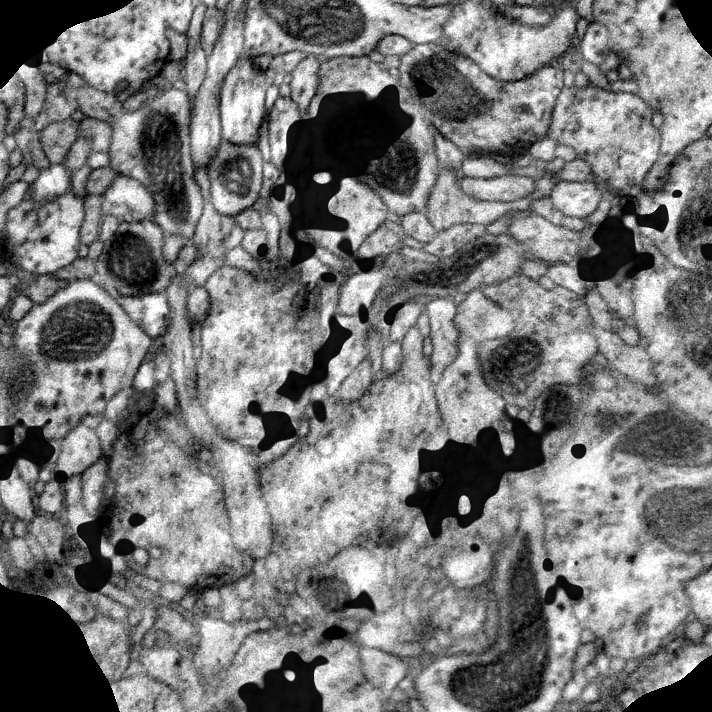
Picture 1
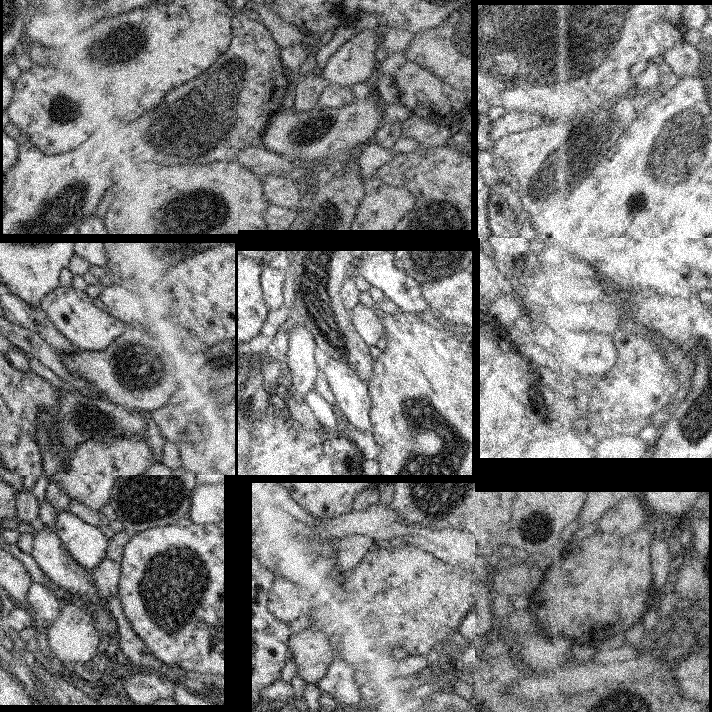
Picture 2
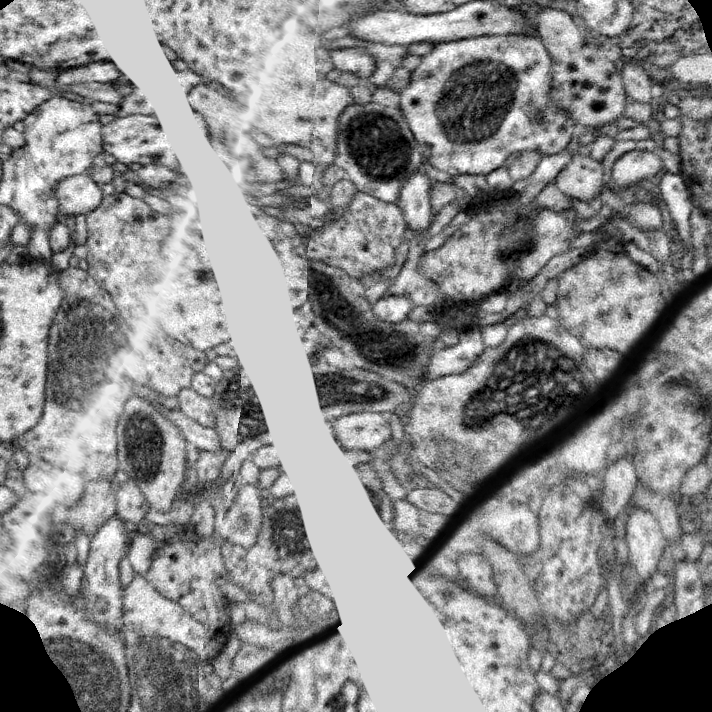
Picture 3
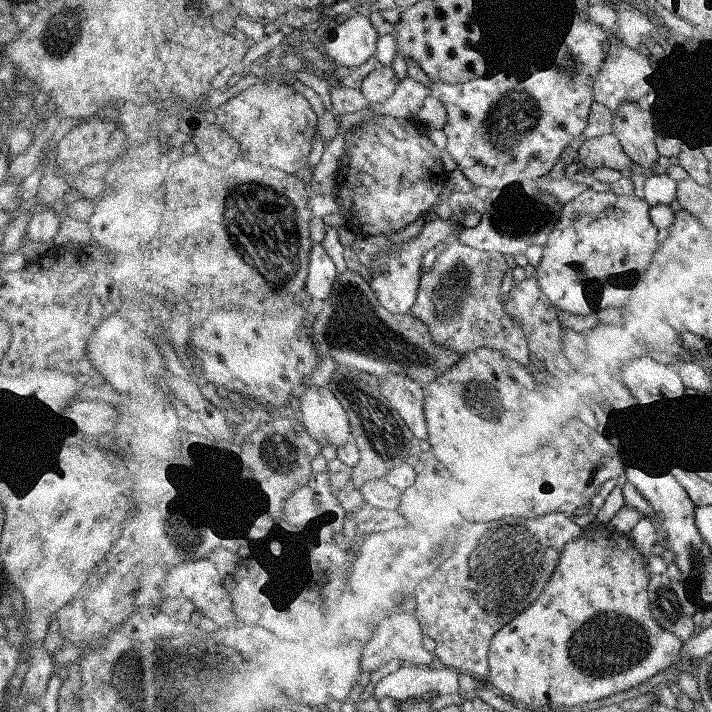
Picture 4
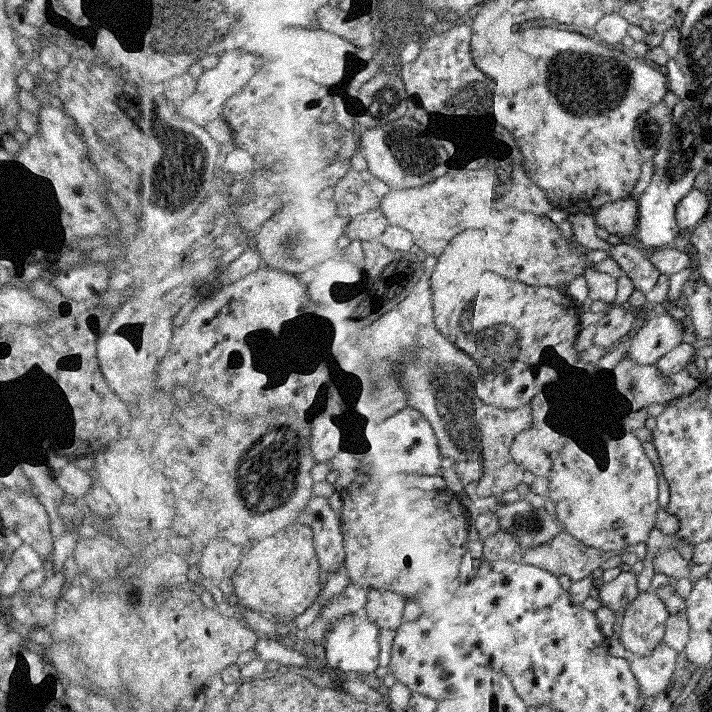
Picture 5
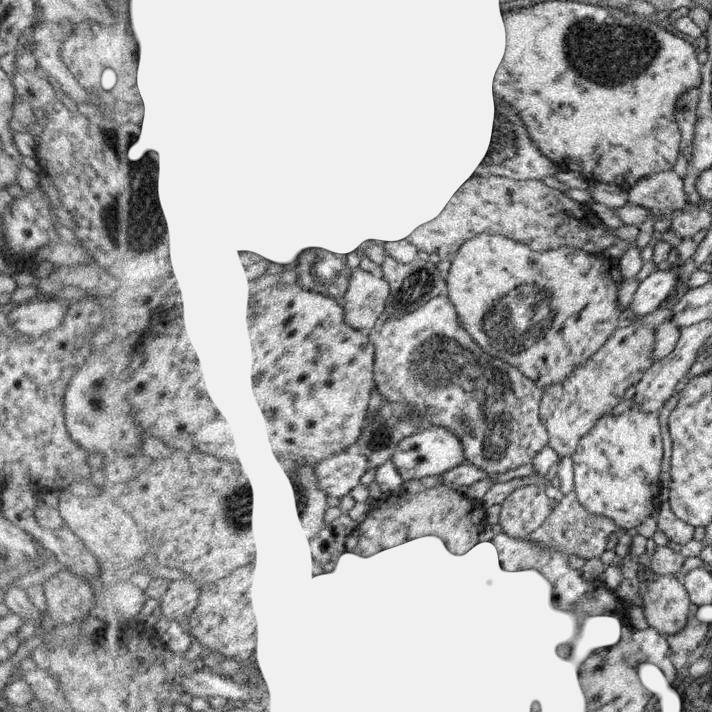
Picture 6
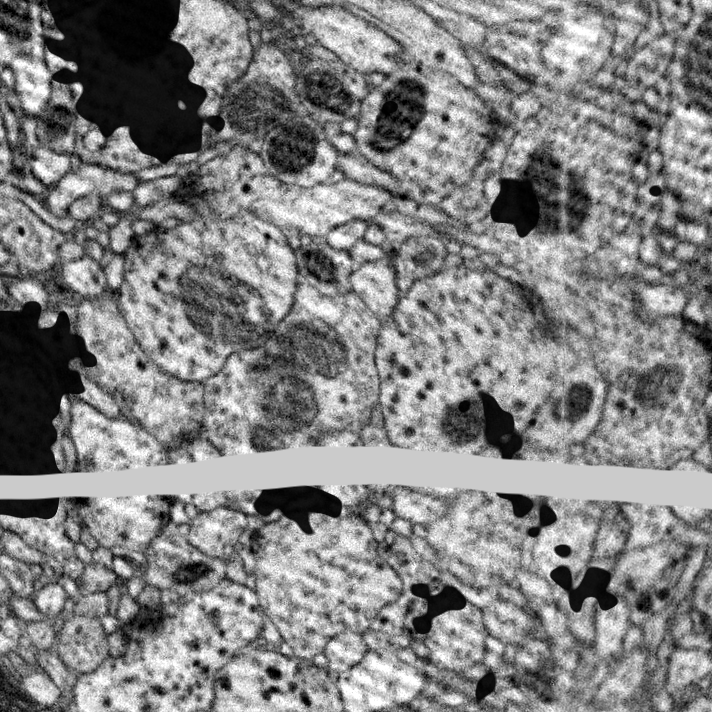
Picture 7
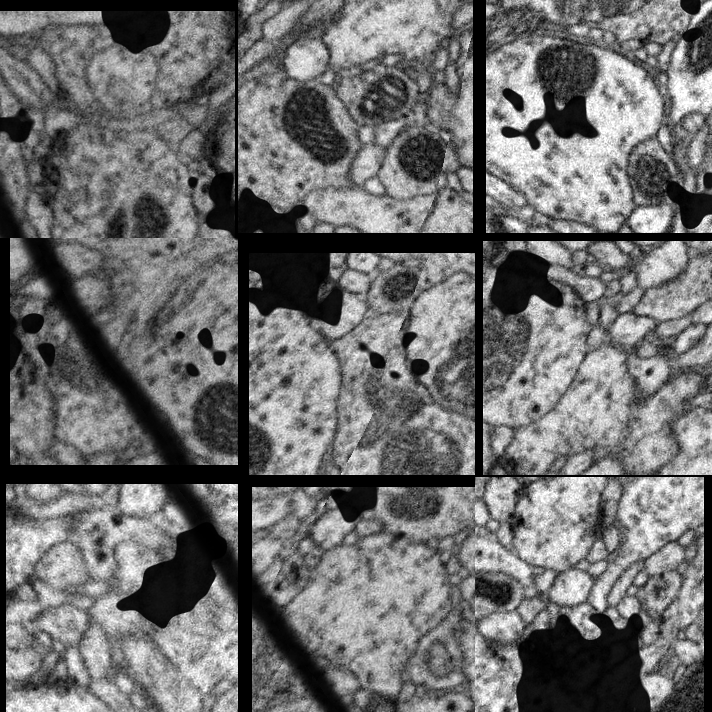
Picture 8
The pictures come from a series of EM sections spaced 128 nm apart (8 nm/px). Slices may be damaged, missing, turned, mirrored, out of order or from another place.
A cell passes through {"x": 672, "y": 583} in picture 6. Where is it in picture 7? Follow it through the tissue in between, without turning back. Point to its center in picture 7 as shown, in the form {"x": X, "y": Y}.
{"x": 82, "y": 648}

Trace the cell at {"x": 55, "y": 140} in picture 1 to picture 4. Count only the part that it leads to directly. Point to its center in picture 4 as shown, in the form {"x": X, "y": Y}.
{"x": 697, "y": 198}

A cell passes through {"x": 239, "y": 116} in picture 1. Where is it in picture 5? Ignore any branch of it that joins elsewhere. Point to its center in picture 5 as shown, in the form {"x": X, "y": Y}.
{"x": 659, "y": 335}

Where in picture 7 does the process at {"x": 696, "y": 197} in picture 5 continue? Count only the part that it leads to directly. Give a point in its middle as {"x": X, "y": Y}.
{"x": 48, "y": 168}

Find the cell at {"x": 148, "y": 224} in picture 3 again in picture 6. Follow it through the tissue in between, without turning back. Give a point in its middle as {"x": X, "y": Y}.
{"x": 526, "y": 210}

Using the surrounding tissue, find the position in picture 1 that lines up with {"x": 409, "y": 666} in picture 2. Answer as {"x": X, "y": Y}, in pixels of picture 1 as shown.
{"x": 123, "y": 565}

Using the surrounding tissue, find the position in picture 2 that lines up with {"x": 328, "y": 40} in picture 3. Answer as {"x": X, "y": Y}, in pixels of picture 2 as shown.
{"x": 51, "y": 536}

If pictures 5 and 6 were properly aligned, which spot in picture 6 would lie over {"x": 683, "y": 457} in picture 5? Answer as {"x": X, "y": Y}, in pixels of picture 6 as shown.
{"x": 696, "y": 426}

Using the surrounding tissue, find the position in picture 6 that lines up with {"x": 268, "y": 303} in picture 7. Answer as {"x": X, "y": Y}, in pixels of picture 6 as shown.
{"x": 476, "y": 319}

